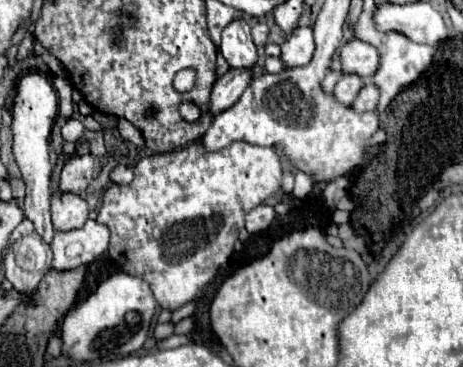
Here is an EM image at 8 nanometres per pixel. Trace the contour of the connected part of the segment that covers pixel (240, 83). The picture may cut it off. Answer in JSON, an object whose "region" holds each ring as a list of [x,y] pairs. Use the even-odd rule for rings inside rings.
{"region":[[[229,69],[223,77],[219,77],[211,93],[211,103],[209,103],[211,113],[219,113],[235,105],[241,93],[247,89],[251,77],[253,77],[251,69]]]}

